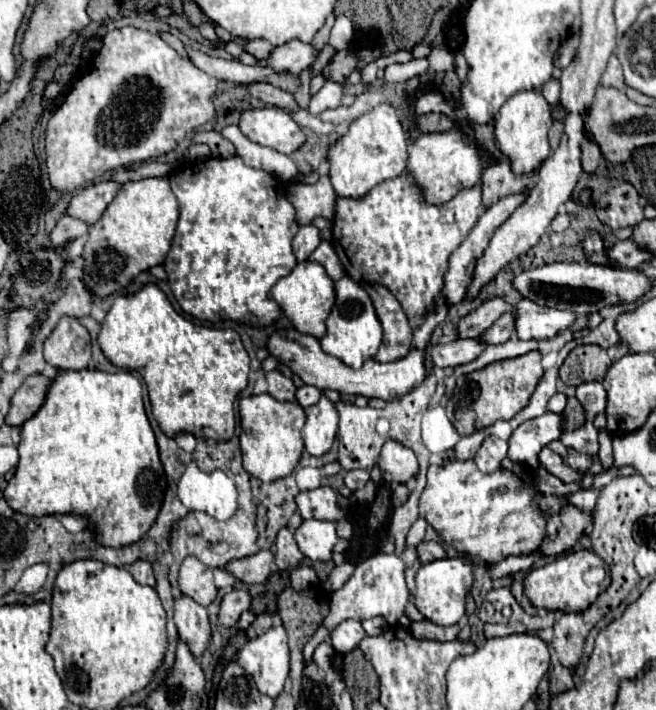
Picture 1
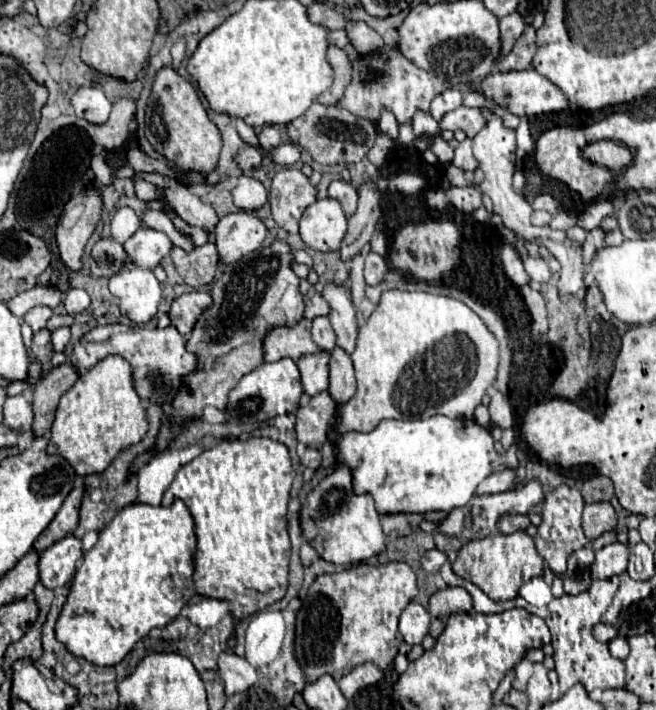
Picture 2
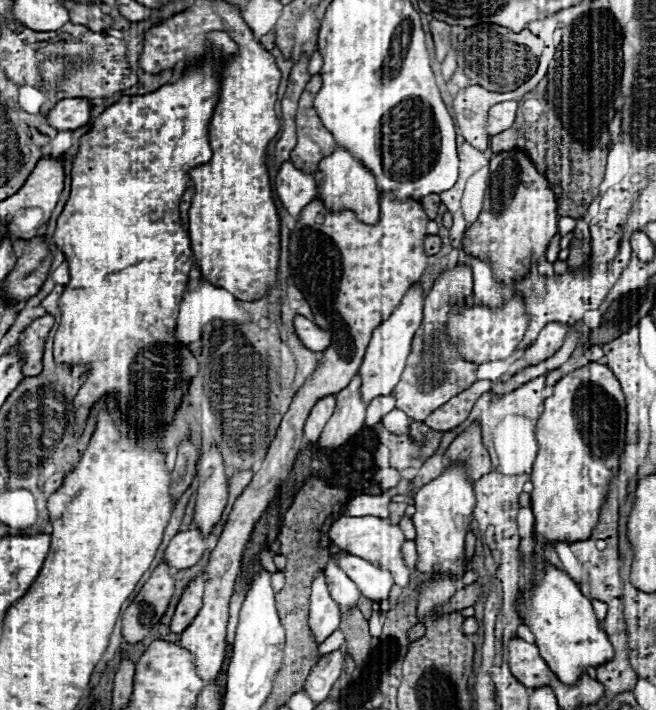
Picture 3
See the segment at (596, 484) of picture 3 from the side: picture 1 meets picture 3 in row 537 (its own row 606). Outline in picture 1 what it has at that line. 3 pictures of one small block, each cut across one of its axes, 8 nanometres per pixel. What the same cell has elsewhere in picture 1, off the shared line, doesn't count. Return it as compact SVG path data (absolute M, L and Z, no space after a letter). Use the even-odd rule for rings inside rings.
M576 550L564 556L558 556L554 562L534 568L524 580L524 594L536 608L562 610L580 614L596 602L596 598L610 586L610 568L608 564L594 554L592 550Z

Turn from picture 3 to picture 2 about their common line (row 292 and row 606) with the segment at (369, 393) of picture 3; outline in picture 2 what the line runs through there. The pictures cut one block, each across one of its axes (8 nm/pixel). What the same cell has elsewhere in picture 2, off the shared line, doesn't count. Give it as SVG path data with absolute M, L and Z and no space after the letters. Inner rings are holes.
M410 602L400 614L400 634L410 646L422 644L430 628L430 614L418 602Z

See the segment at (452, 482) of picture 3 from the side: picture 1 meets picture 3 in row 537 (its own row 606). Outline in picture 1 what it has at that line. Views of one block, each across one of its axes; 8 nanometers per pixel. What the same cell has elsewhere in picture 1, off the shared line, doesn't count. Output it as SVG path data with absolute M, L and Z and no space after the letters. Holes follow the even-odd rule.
M446 558L446 560L434 560L430 564L422 564L422 568L416 574L416 608L420 614L438 624L438 626L454 626L458 620L466 614L464 600L468 590L472 588L472 572L470 572L470 558Z

